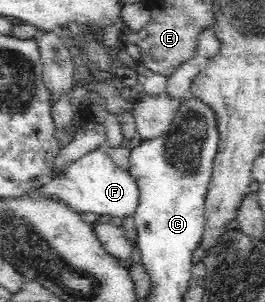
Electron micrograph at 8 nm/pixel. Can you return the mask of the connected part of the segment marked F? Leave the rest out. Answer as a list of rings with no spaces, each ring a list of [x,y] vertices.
[[[105,148],[94,149],[82,158],[65,164],[60,173],[53,173],[52,179],[36,189],[46,197],[60,198],[72,211],[91,212],[98,216],[115,216],[123,220],[132,218],[138,203],[138,186],[125,169],[118,168],[105,153]]]

